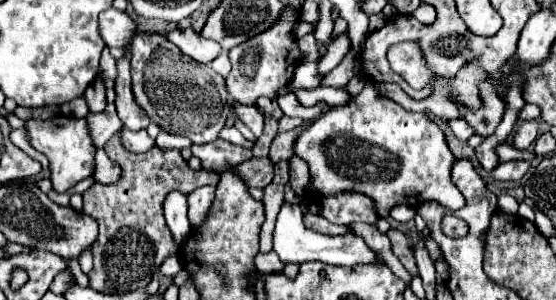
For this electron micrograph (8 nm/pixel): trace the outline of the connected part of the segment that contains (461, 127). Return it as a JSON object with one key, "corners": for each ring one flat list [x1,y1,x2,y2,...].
{"corners":[[452,119,450,121,450,129,454,131,454,135,458,137,458,139,462,139,462,141,466,141,466,139,470,139,472,135,474,135,474,127,466,121,466,119]]}

